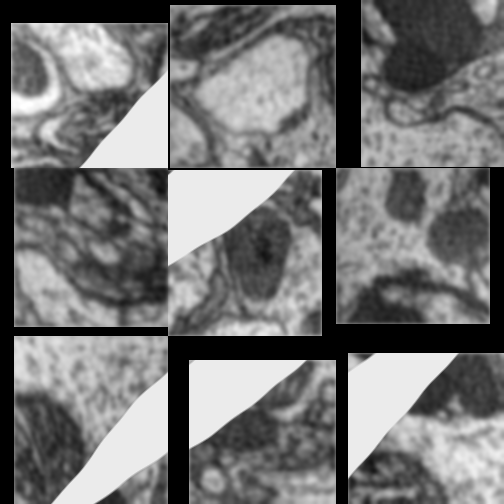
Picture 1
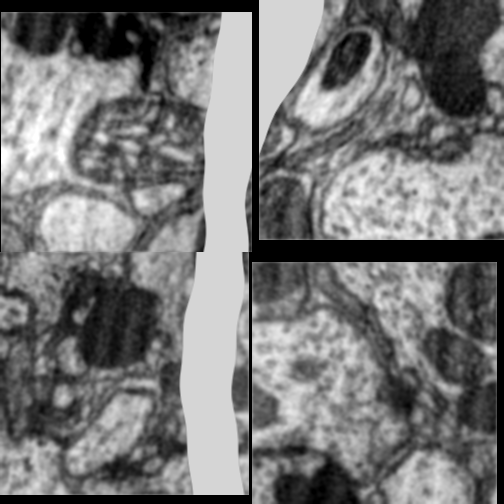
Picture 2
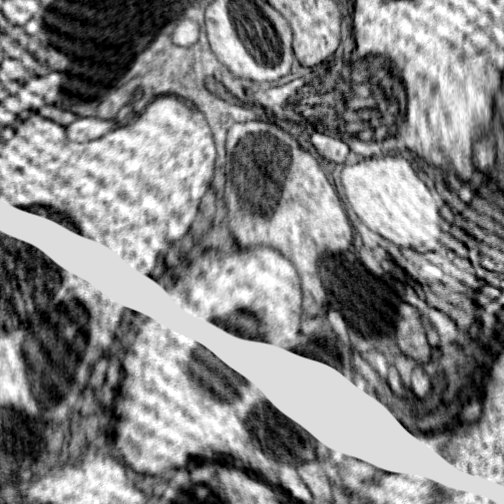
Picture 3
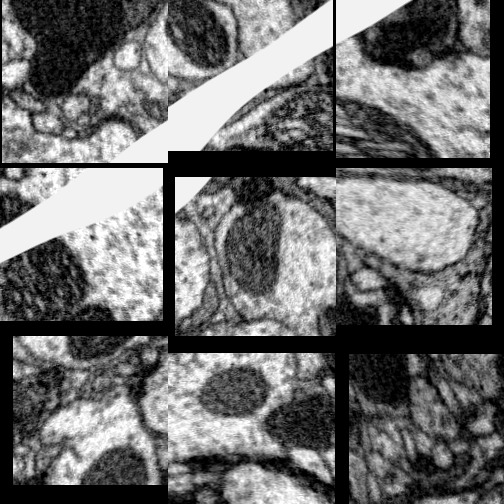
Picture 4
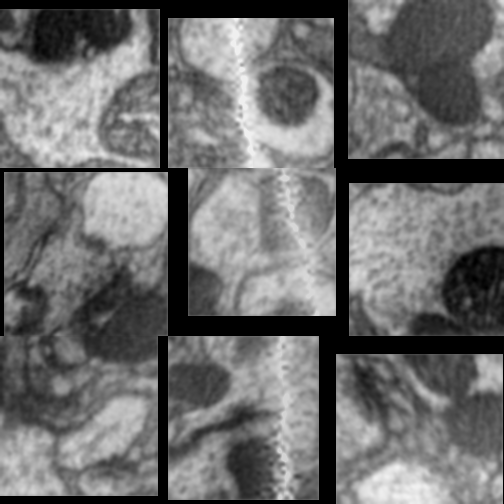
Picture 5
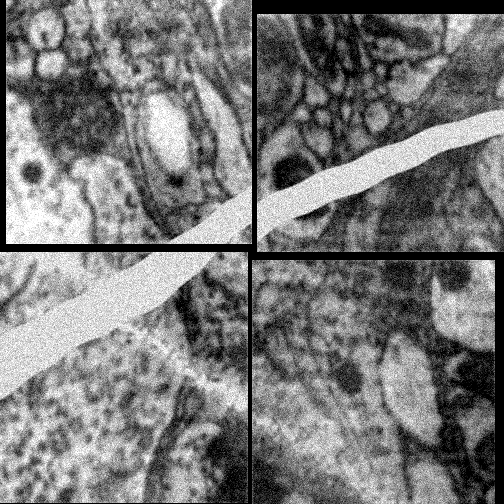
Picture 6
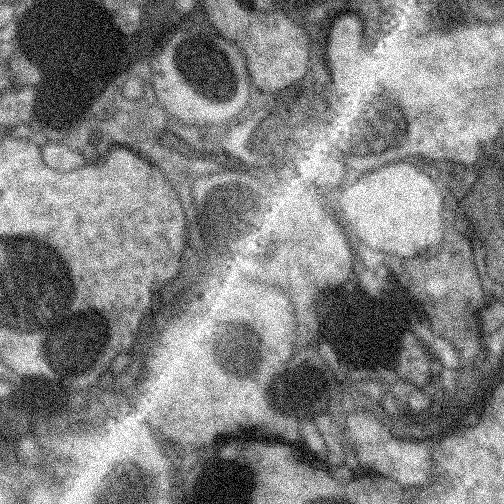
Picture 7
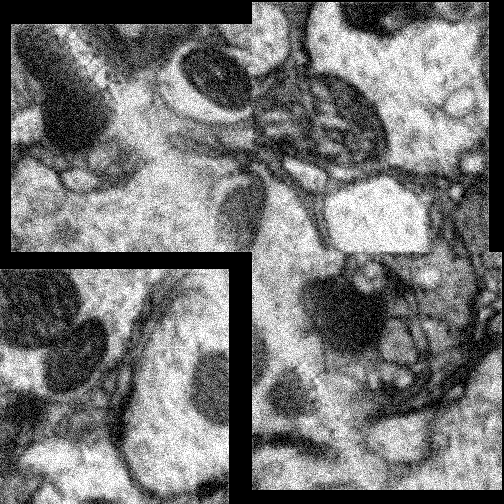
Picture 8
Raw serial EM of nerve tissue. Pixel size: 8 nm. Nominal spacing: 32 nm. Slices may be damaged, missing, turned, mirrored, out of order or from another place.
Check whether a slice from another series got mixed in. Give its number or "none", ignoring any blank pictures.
6

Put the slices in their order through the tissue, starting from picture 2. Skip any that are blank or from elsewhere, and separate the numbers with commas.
2, 5, 1, 7, 3, 8, 4

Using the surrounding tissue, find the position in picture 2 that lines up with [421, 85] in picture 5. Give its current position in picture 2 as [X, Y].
[434, 73]

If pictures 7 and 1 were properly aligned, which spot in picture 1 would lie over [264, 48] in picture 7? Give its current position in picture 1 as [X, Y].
[81, 53]

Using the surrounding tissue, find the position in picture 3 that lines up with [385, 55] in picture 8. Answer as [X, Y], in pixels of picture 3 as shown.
[417, 13]

